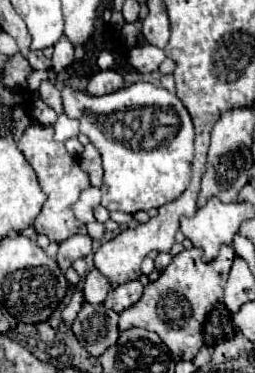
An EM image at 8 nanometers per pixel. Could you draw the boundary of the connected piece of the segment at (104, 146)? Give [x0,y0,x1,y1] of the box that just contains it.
[61,82,195,214]

